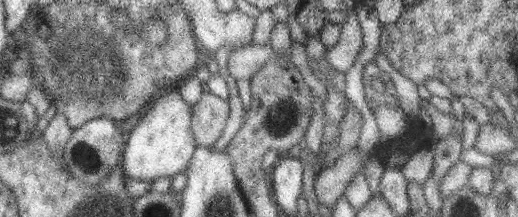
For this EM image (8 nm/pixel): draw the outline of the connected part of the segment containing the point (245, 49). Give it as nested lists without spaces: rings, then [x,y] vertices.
[[[248,43],[230,51],[225,68],[234,80],[249,80],[264,62],[278,58],[288,59],[289,57],[288,54],[274,54],[268,43],[263,45]]]

